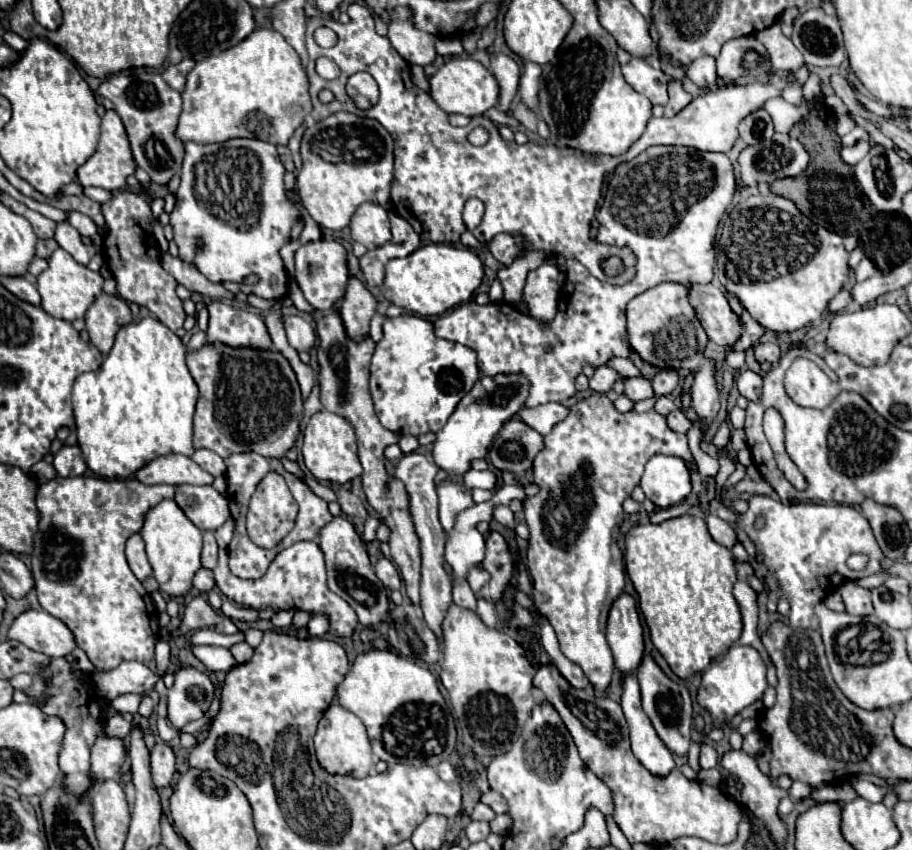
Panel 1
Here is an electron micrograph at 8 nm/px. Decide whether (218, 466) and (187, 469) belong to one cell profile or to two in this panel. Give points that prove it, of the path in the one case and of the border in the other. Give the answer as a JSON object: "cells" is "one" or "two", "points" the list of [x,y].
{"cells":"two","points":[[191,457],[193,462],[196,462],[203,470],[206,470],[214,477]]}

